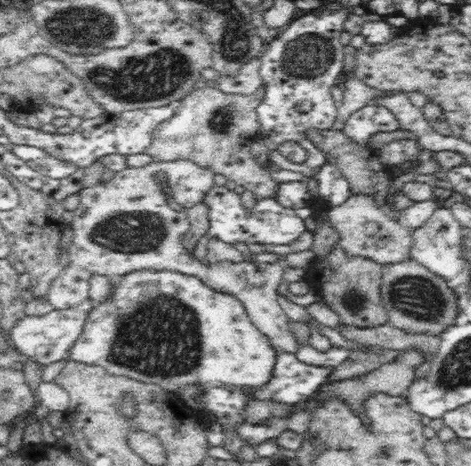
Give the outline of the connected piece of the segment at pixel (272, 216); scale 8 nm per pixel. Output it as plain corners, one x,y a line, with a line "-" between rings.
215,185
205,196
203,196
203,203
209,207
209,224
210,228
207,236
212,239
218,239
222,242
235,244
253,245
253,244
273,244
273,245
289,245
303,232
306,232
304,221
295,213
295,209
285,208
279,204
279,201
274,198
261,198
257,200
255,206
251,210
247,210
241,202
241,199
235,193
235,190
229,190
224,186

